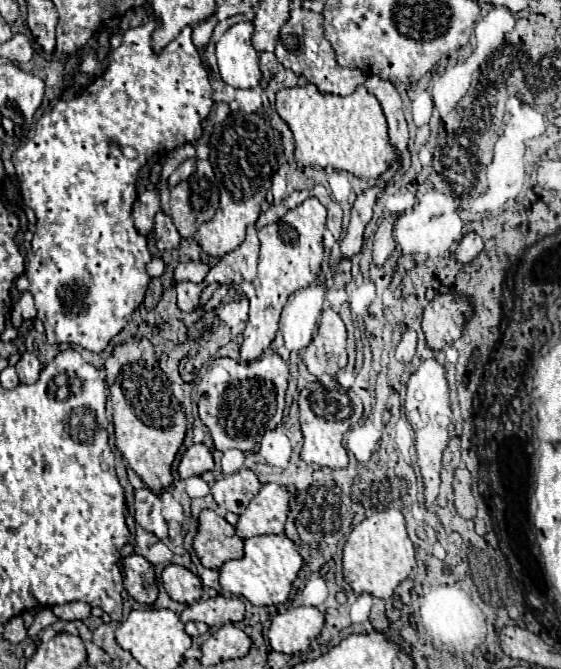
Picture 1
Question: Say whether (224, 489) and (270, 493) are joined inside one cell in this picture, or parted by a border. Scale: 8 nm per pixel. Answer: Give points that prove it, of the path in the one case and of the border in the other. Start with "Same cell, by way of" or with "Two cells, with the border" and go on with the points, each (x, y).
Two cells, with the border (239, 515), (245, 512), (251, 500), (259, 493), (262, 485)

